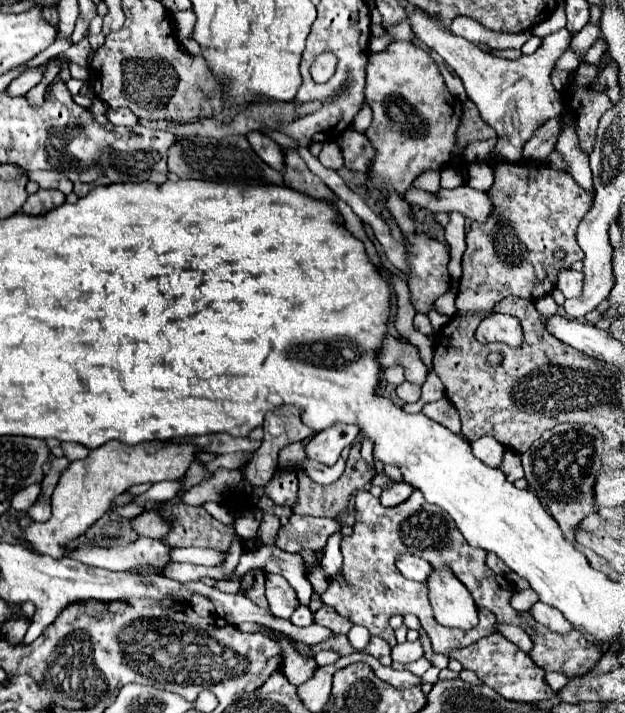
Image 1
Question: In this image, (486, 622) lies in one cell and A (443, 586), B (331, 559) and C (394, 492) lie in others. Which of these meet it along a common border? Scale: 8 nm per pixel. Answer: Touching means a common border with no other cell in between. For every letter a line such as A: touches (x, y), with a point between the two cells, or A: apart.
A: touches (469, 594)
B: touches (342, 559)
C: touches (396, 504)

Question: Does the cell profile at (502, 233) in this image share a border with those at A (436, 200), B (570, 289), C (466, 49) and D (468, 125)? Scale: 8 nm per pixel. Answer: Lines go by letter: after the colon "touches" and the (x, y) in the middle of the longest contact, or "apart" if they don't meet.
A: touches (490, 212)
B: touches (557, 275)
C: touches (507, 161)
D: apart

